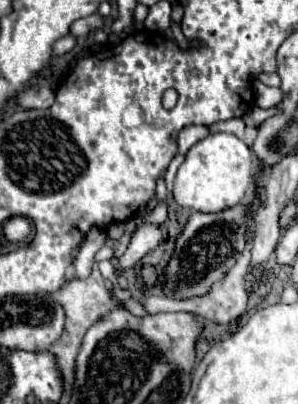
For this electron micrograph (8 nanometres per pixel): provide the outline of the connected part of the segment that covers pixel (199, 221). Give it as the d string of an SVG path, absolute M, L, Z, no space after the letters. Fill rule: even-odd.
M262 192L258 198L246 198L244 202L222 212L192 212L180 236L176 238L174 252L164 270L162 294L176 300L208 294L212 284L220 282L242 254L248 240L248 232L256 228L256 208L262 206L264 200L266 194Z

